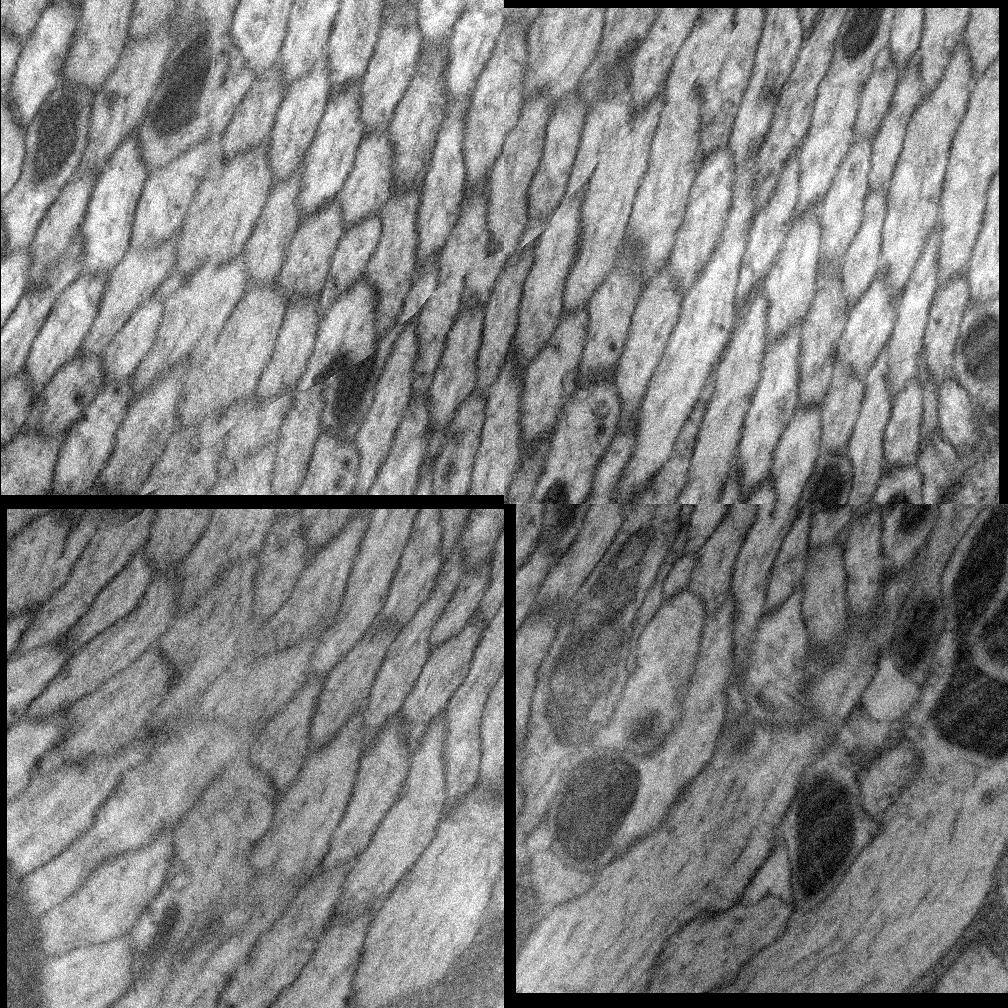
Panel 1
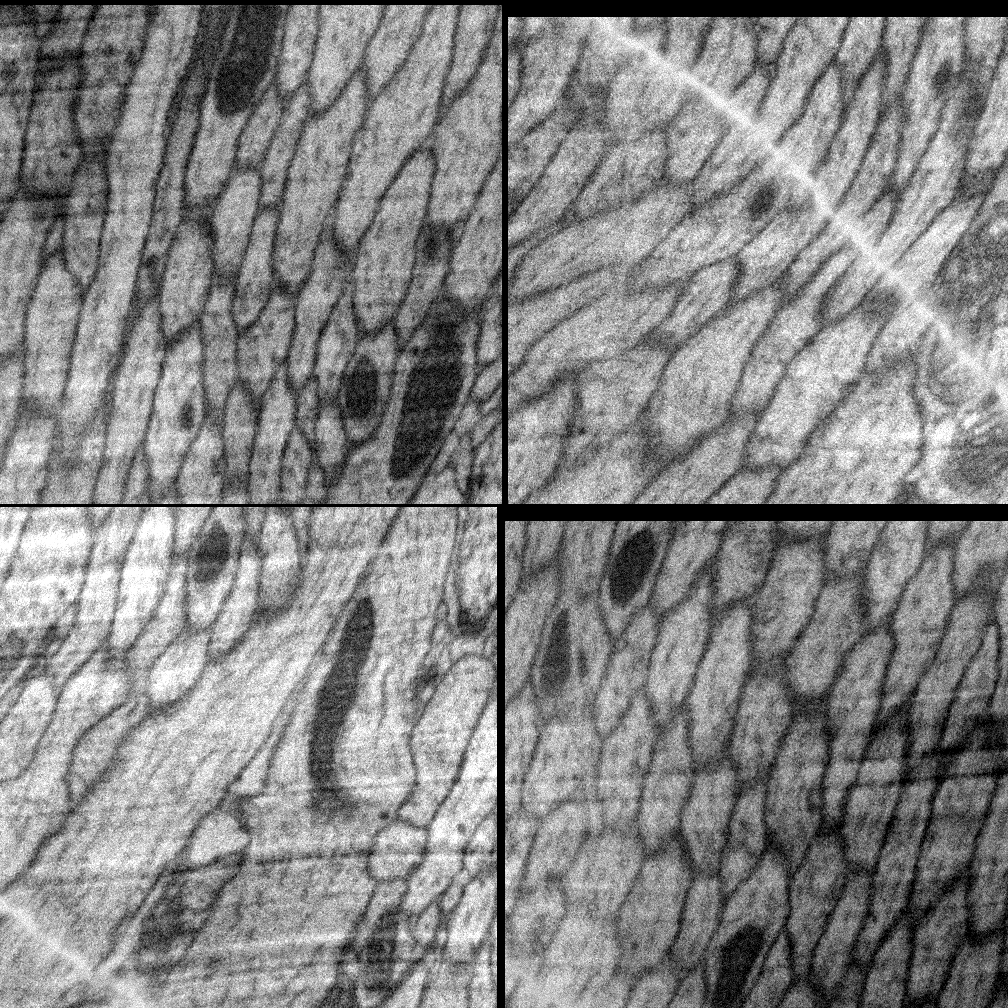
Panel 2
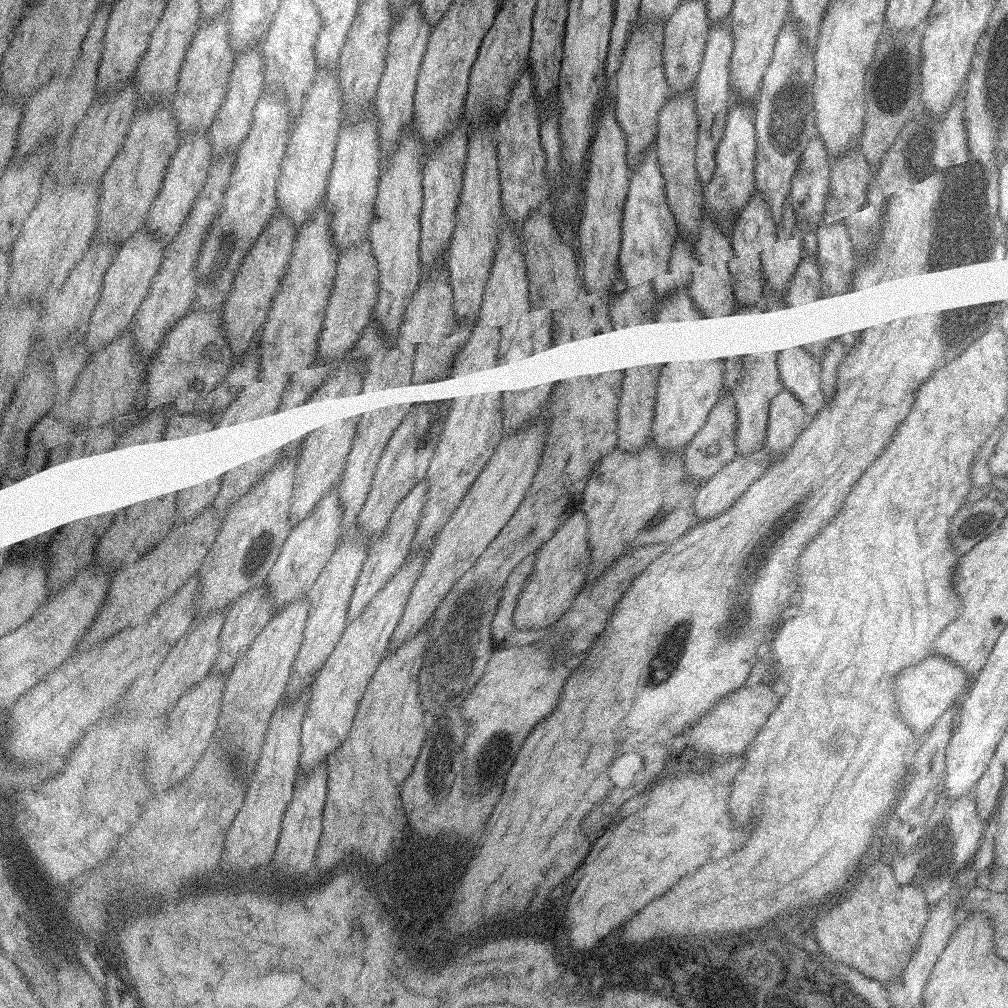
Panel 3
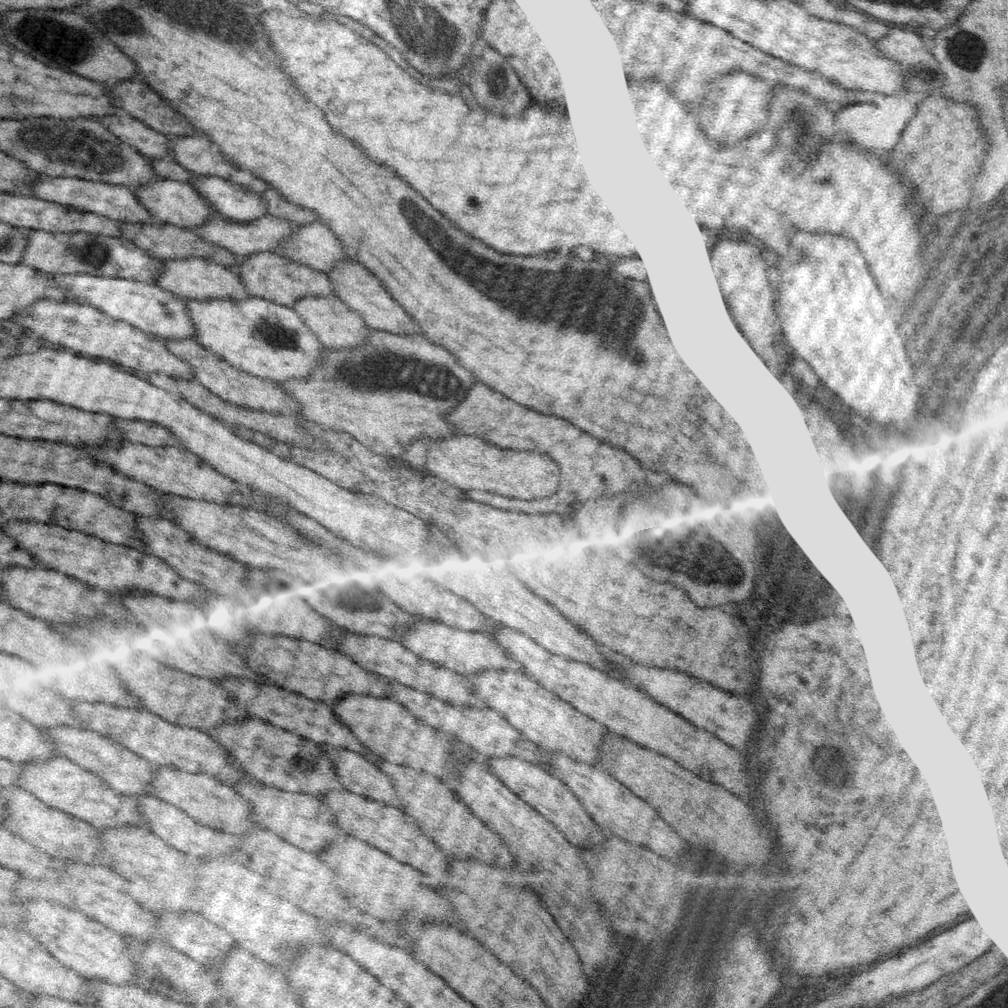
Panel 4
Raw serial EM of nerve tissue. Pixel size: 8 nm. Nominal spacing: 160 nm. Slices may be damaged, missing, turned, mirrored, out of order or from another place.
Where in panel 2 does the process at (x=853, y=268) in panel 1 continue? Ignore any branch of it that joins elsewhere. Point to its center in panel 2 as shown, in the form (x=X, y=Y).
(x=256, y=280)

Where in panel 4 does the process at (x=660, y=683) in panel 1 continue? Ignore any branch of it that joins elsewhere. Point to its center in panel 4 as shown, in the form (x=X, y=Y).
(x=466, y=459)

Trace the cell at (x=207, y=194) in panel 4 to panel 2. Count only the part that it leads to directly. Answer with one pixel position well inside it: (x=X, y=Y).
(x=298, y=460)

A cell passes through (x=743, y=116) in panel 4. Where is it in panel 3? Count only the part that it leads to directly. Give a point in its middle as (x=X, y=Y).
(x=925, y=693)

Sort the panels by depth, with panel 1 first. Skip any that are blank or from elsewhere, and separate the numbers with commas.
1, 2, 3, 4

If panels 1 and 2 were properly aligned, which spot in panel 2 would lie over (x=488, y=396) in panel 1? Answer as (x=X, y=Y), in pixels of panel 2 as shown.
(x=877, y=36)

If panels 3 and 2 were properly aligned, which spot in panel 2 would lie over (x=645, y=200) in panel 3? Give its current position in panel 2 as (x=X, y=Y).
(x=188, y=326)

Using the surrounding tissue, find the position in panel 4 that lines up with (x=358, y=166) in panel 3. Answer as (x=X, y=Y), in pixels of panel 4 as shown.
(x=106, y=613)

